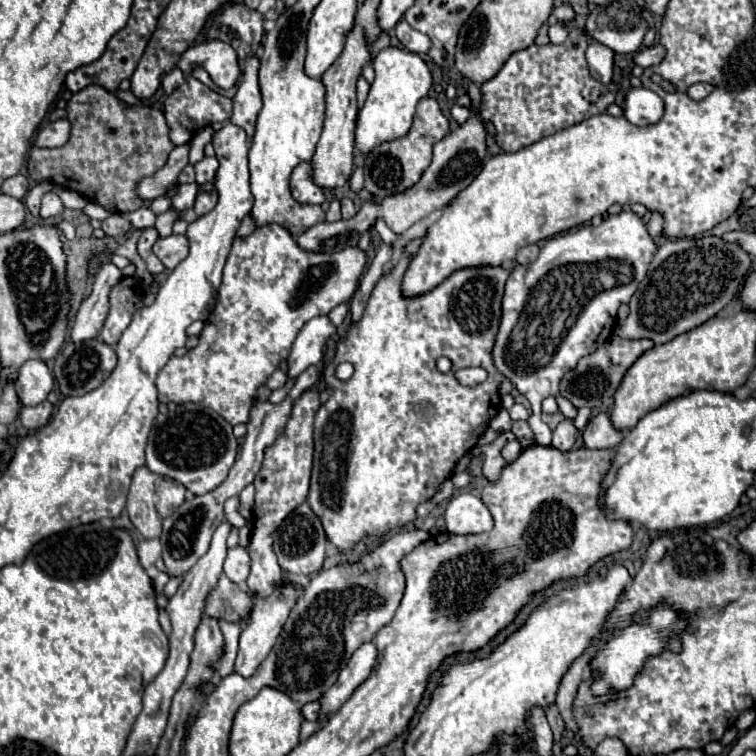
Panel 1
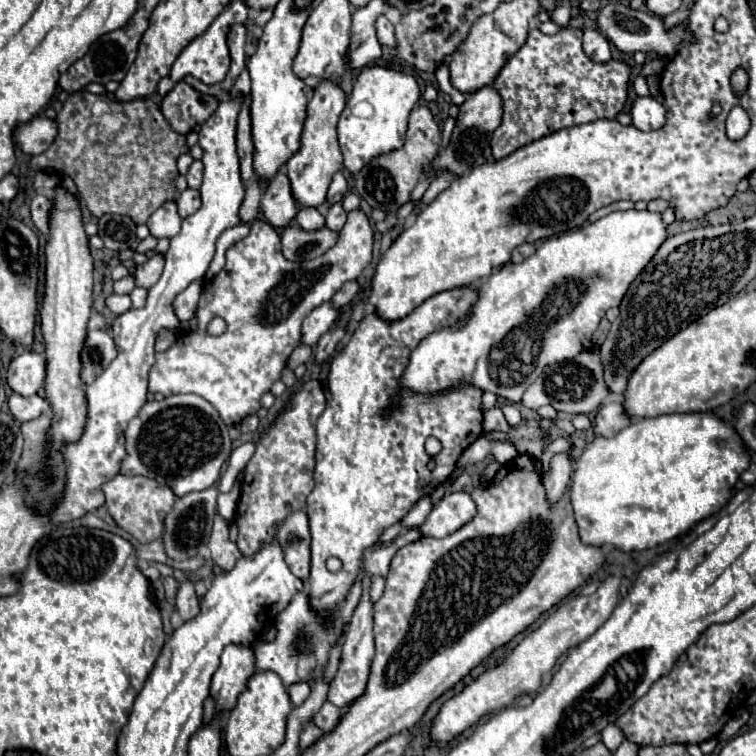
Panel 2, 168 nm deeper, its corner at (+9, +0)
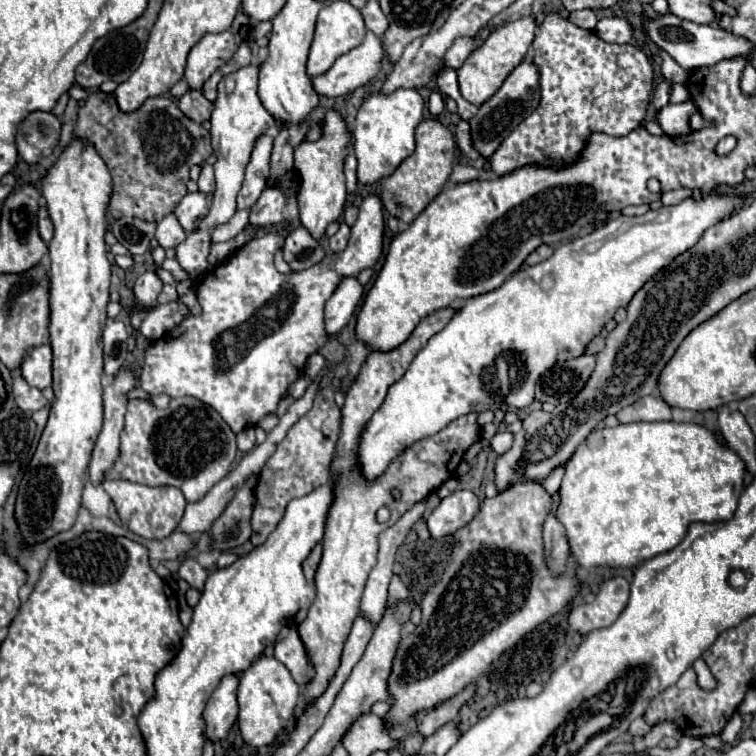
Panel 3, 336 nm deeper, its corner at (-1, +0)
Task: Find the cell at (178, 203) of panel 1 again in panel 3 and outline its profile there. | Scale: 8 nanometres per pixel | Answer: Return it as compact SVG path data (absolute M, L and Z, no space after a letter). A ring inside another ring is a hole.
M169 214L167 218L163 218L159 224L157 224L157 232L155 232L155 238L159 242L161 248L177 248L185 238L185 230L179 226L175 214Z

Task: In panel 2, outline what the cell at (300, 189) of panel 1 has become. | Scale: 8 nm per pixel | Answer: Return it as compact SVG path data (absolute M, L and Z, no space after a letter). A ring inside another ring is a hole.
M279 172L273 178L273 182L269 182L269 188L263 192L261 204L263 204L265 220L275 228L283 228L295 218L299 208L293 198L287 174Z

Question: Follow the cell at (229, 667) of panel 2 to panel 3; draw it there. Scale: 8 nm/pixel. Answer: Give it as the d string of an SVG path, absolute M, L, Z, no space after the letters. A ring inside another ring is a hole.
M237 676L223 678L223 682L213 692L203 710L205 720L203 736L213 744L223 740L237 720L237 684L239 684Z

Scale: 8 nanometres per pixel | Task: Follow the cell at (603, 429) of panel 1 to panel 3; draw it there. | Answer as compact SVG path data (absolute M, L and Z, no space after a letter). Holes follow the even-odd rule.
M647 396L647 398L639 398L639 402L623 408L617 414L617 418L621 424L671 420L671 406L659 396Z

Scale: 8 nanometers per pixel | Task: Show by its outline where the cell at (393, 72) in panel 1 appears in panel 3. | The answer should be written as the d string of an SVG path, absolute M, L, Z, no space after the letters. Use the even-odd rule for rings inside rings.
M395 90L389 96L371 94L357 112L353 128L353 148L357 156L357 180L375 184L391 176L397 166L415 150L415 128L423 120L423 98L417 90Z

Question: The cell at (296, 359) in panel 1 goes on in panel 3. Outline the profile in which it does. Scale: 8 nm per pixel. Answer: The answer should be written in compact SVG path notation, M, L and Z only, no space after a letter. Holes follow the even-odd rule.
M343 278L333 296L325 304L325 330L329 334L337 334L347 320L353 316L361 296L363 296L363 286L359 284L357 278Z

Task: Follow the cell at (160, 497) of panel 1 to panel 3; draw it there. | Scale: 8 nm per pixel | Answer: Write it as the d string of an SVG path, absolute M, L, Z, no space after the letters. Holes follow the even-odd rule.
M103 480L101 486L111 496L117 514L131 532L149 538L149 540L161 540L167 538L171 532L175 532L175 526L179 524L179 518L183 516L183 510L187 506L187 500L183 492L175 486L145 486L145 484L133 484L127 480Z

